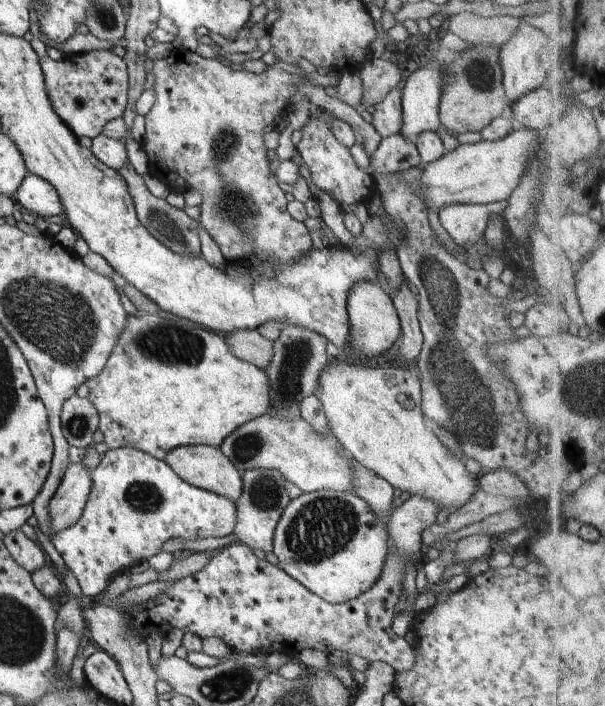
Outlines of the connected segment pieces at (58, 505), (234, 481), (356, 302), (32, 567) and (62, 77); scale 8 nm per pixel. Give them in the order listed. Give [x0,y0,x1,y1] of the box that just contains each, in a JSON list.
[[48,462,92,532],[163,445,244,504],[346,283,402,358],[3,529,50,574],[39,50,129,139]]

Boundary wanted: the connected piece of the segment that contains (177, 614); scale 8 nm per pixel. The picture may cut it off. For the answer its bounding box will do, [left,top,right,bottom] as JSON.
[118,496,440,674]

